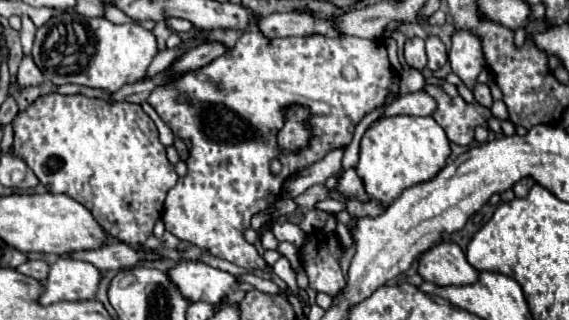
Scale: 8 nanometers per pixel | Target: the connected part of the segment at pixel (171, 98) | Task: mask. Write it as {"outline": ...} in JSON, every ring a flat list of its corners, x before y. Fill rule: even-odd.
{"outline":[[260,31,244,33,232,51,226,51,198,71,182,75,172,85,156,87,148,97,148,103,174,131,174,135,188,139,192,145,190,159,186,161,188,173,178,179,178,183,166,195,162,215,166,231,176,235,180,241,188,241,210,255,232,261,244,269,268,269,256,247,244,239,244,231,250,227,252,217,270,209,278,201,284,181,290,175,324,159,330,151,350,145,356,125,370,111,382,107,388,95,400,97,400,77,394,73,382,41,346,35,336,39,326,39,322,35,268,39],[294,105,310,111,308,123,312,137,304,149,284,153,284,149,278,145,278,129,282,129,286,123,286,109],[272,159,280,159,282,163,278,177,268,173]]}

